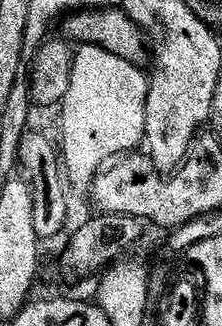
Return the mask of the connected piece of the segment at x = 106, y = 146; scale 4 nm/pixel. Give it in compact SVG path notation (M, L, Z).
M81 53L74 57L71 88L67 88L65 101L59 107L59 154L68 185L88 191L102 167L118 156L136 151L144 143L149 78L140 65L133 65L117 55Z

